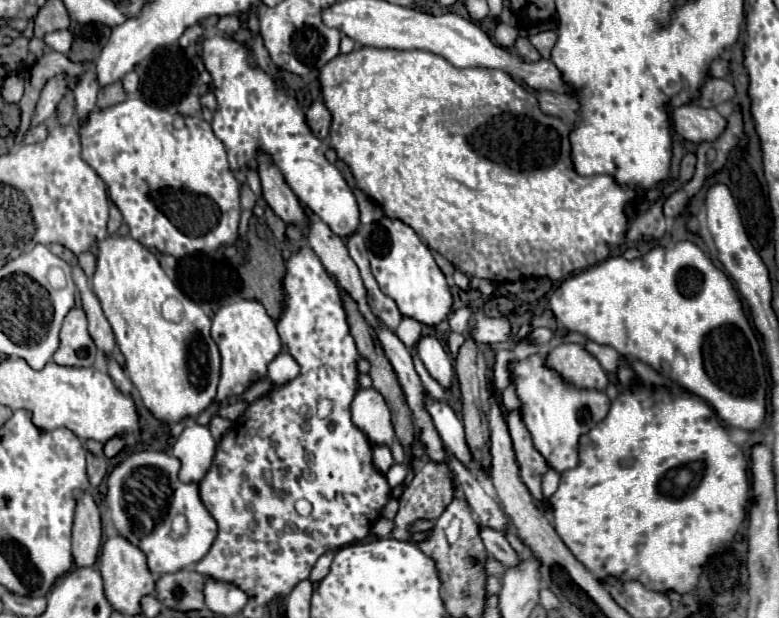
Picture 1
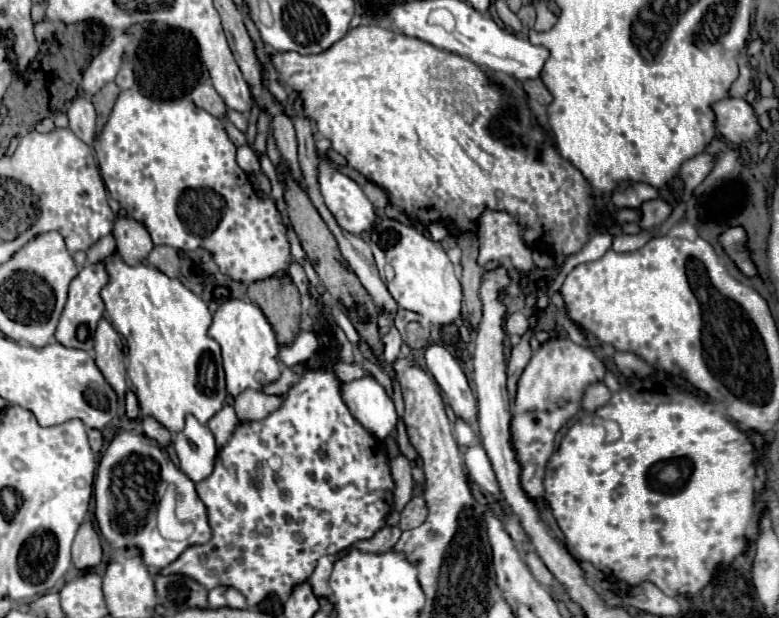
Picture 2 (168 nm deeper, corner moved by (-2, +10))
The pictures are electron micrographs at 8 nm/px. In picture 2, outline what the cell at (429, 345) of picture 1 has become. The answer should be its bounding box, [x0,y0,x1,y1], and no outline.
[425,343,477,423]

